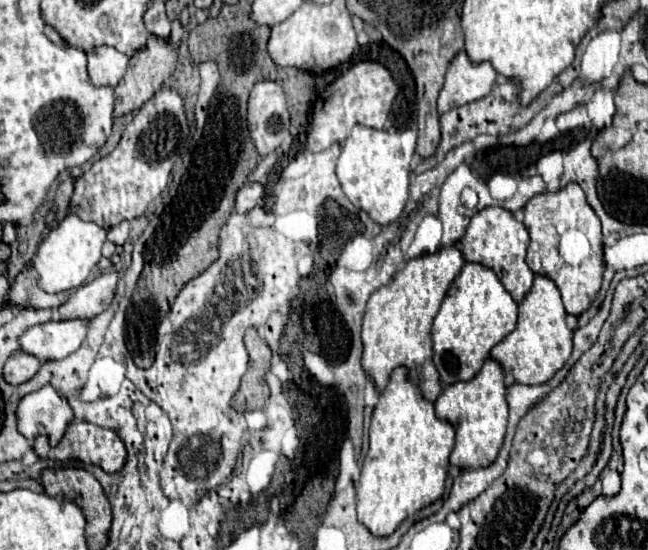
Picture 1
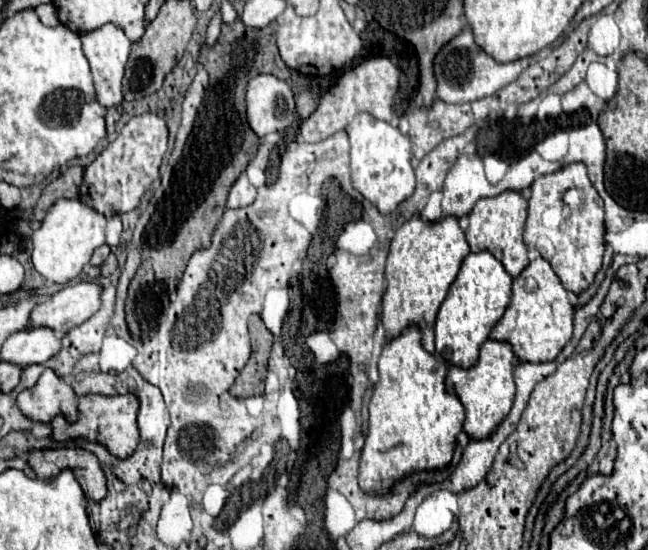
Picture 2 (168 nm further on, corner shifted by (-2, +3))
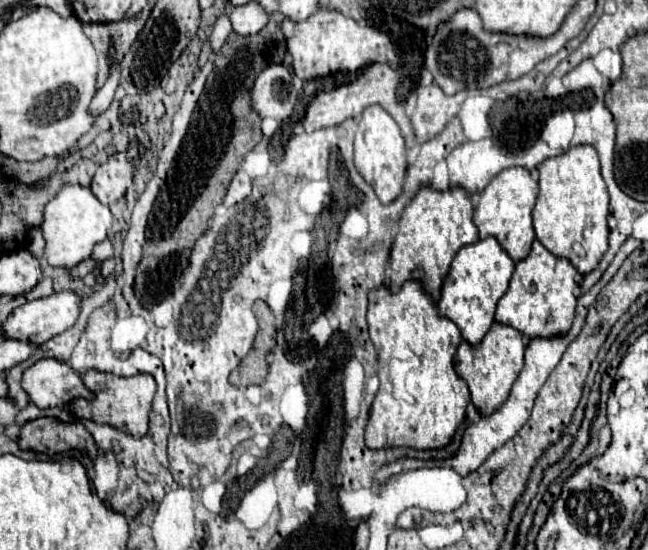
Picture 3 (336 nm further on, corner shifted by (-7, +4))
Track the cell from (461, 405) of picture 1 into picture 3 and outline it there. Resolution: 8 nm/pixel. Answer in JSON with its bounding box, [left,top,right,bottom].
[455,322,525,414]

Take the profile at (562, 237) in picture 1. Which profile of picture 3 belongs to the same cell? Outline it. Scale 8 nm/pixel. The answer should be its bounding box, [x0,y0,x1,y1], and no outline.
[533,144,609,274]

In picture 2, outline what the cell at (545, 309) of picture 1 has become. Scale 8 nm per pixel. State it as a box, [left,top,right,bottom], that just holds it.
[490,257,574,363]

